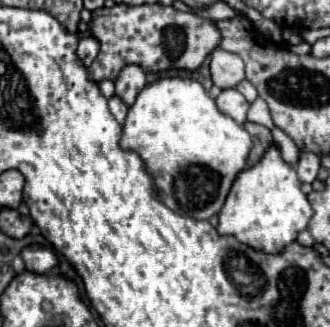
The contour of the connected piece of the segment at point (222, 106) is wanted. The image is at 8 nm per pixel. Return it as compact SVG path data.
M224 89L216 97L216 105L224 115L232 117L236 123L244 123L246 121L246 111L250 107L250 103L244 99L244 95L238 93L236 89Z

